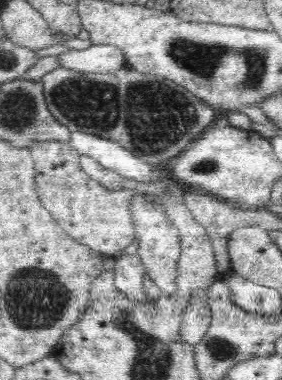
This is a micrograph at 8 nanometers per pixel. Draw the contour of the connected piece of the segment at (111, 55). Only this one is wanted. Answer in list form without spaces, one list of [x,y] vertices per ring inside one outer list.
[[[92,45],[84,50],[68,49],[58,54],[60,67],[82,73],[112,73],[127,66],[126,57],[115,46]]]

